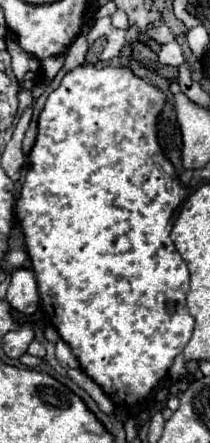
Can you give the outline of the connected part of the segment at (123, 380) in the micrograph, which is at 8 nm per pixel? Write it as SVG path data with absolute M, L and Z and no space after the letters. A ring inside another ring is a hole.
M80 65L74 71L70 71L60 87L50 93L40 119L38 119L38 139L30 151L30 171L26 173L26 181L20 189L20 199L16 203L16 215L22 221L22 229L26 235L26 245L28 245L28 255L34 267L34 275L38 281L38 291L42 299L42 307L52 323L52 327L58 331L58 335L70 345L72 353L78 357L82 371L92 377L104 393L114 401L118 407L126 407L126 411L134 411L138 403L146 401L152 391L160 385L160 381L166 377L172 361L176 355L182 353L186 343L192 337L194 331L194 319L188 313L186 307L186 291L188 291L188 281L190 273L176 251L172 239L170 239L170 229L172 229L172 217L182 199L188 195L188 189L180 185L176 177L172 177L168 171L174 171L172 163L166 161L166 157L160 151L160 145L156 141L156 117L164 107L164 93L128 69L122 67L92 67L92 65ZM168 303L176 303L176 309L170 313Z

